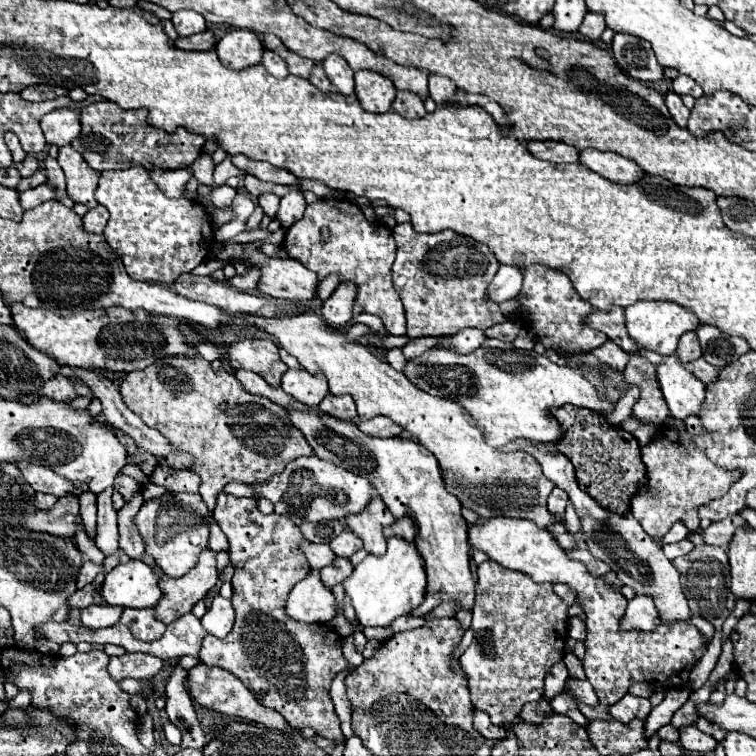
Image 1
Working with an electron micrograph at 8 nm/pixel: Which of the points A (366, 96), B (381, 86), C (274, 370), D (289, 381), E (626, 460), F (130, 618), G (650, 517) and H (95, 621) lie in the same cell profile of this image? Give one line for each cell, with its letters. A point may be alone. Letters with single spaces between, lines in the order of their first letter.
A B
C
D
E
F
G
H

